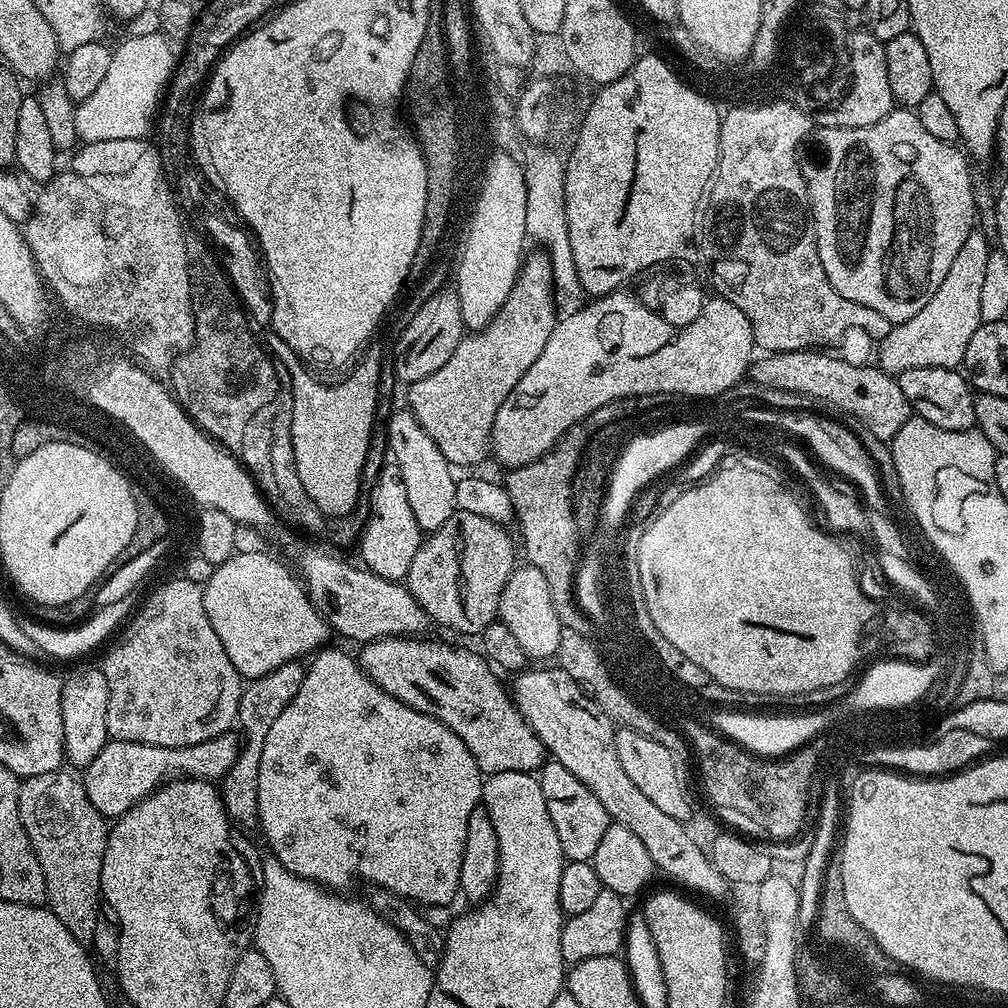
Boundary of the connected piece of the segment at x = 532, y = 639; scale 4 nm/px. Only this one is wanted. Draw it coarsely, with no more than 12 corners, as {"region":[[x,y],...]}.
{"region":[[517,566],[499,623],[525,657],[555,657],[561,624],[542,570]]}

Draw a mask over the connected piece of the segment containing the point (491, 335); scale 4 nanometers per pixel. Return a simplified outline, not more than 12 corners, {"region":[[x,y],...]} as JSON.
{"region":[[525,255],[486,327],[407,407],[453,466],[494,418],[556,325],[551,258]]}

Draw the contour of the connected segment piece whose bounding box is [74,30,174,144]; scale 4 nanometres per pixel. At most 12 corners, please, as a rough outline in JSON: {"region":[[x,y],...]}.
{"region":[[156,30],[112,53],[75,105],[84,144],[150,126],[173,51]]}

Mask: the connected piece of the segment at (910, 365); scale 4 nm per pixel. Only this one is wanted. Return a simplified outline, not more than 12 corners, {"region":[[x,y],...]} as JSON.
{"region":[[973,230],[942,286],[879,341],[878,366],[959,369],[982,322],[987,238]]}

